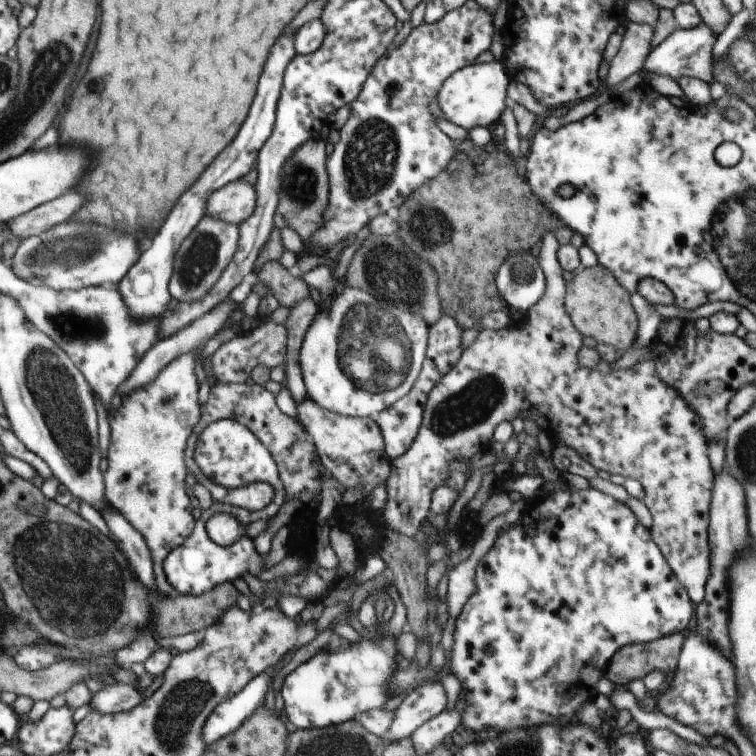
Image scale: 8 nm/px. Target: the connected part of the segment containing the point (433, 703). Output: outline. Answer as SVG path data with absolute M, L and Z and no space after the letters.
M442 683L418 685L395 710L385 742L411 736L426 721L439 715L446 706L446 691Z

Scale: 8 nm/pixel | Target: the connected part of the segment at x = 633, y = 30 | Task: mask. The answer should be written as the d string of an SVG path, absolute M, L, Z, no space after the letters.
M626 24L621 47L609 64L606 88L622 84L634 72L643 72L645 60L652 50L653 32L654 28L647 24Z

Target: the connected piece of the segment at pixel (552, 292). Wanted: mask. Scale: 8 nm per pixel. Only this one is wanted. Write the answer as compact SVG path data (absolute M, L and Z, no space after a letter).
M549 231L543 235L543 245L539 256L539 265L545 274L546 290L540 297L540 300L526 313L526 318L517 324L512 324L510 327L503 329L483 329L478 333L474 344L470 348L462 351L461 357L454 368L447 372L429 392L427 403L425 404L425 411L419 428L418 434L410 448L397 459L391 461L391 471L386 480L388 488L388 499L384 508L385 522L388 529L408 535L411 537L415 535L423 521L431 513L431 496L437 486L444 485L448 478L449 466L454 459L468 459L472 458L479 450L492 450L490 444L492 443L492 434L494 429L500 422L512 421L513 418L520 417L530 418L538 424L540 429L545 430L550 436L555 446L566 445L572 447L584 460L587 460L596 470L606 470L610 474L620 474L626 478L635 478L639 480L645 490L645 497L643 498L644 510L652 515L653 523L650 528L652 538L656 546L662 551L666 557L668 566L672 572L677 576L681 585L686 589L688 596L692 602L696 604L701 603L705 597L705 584L710 576L710 545L709 545L709 510L710 499L712 498L712 489L715 479L713 468L711 467L708 454L708 441L701 431L701 422L691 406L679 395L679 392L670 385L667 385L656 372L655 364L650 359L640 360L634 366L627 369L615 369L611 374L601 374L596 369L587 369L578 364L577 354L582 348L582 335L576 330L574 323L568 316L565 309L565 296L566 285L562 279L563 268L557 259L557 250L560 244L557 241L556 235Z

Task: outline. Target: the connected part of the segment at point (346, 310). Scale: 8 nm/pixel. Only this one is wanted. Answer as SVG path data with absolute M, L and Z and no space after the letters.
M344 285L342 292L328 299L330 306L315 314L301 344L299 365L308 398L338 414L366 418L380 414L410 392L426 358L430 325L415 312L378 308L378 300L364 289Z

